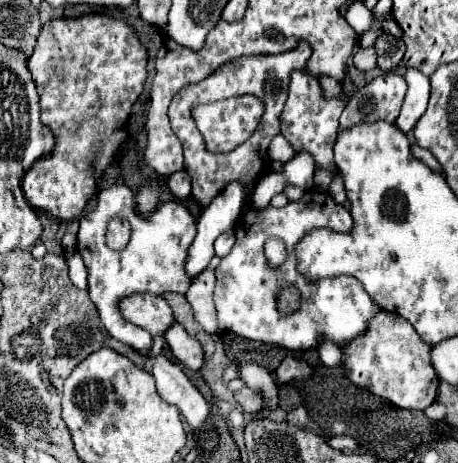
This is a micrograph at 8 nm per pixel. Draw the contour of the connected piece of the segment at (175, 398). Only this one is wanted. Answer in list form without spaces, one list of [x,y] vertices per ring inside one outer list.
[[[158,356],[154,358],[152,376],[156,378],[160,396],[180,410],[190,428],[200,428],[210,414],[210,406],[198,392],[198,388],[182,372],[182,368],[178,364],[172,364],[168,358]]]

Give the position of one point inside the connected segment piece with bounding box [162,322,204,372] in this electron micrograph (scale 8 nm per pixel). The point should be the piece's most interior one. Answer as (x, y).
(187, 349)

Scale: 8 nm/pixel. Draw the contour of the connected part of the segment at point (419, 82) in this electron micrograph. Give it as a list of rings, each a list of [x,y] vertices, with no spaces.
[[[408,68],[404,78],[408,82],[408,94],[404,98],[400,116],[396,118],[396,128],[406,134],[416,126],[420,116],[426,112],[430,98],[430,78],[420,74],[420,70],[412,70],[412,68]]]

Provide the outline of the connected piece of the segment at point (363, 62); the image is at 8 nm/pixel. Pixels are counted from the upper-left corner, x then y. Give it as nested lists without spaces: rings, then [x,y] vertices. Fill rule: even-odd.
[[[374,48],[358,50],[354,54],[354,66],[358,70],[372,70],[372,68],[376,68],[376,52],[374,52]]]

